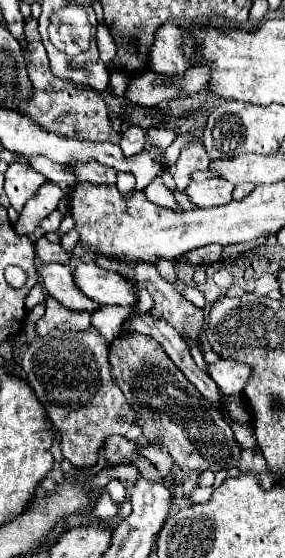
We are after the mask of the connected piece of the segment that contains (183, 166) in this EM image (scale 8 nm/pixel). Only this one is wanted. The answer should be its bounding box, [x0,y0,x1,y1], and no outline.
[174,140,210,192]

